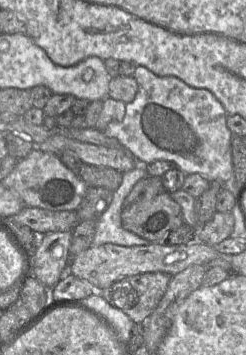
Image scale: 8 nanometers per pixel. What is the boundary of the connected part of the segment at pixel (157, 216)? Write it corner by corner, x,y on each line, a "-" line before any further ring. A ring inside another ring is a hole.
147,176
139,180
125,198
121,208
124,229
151,243
165,243
169,234
184,224
182,209
162,184
161,178

